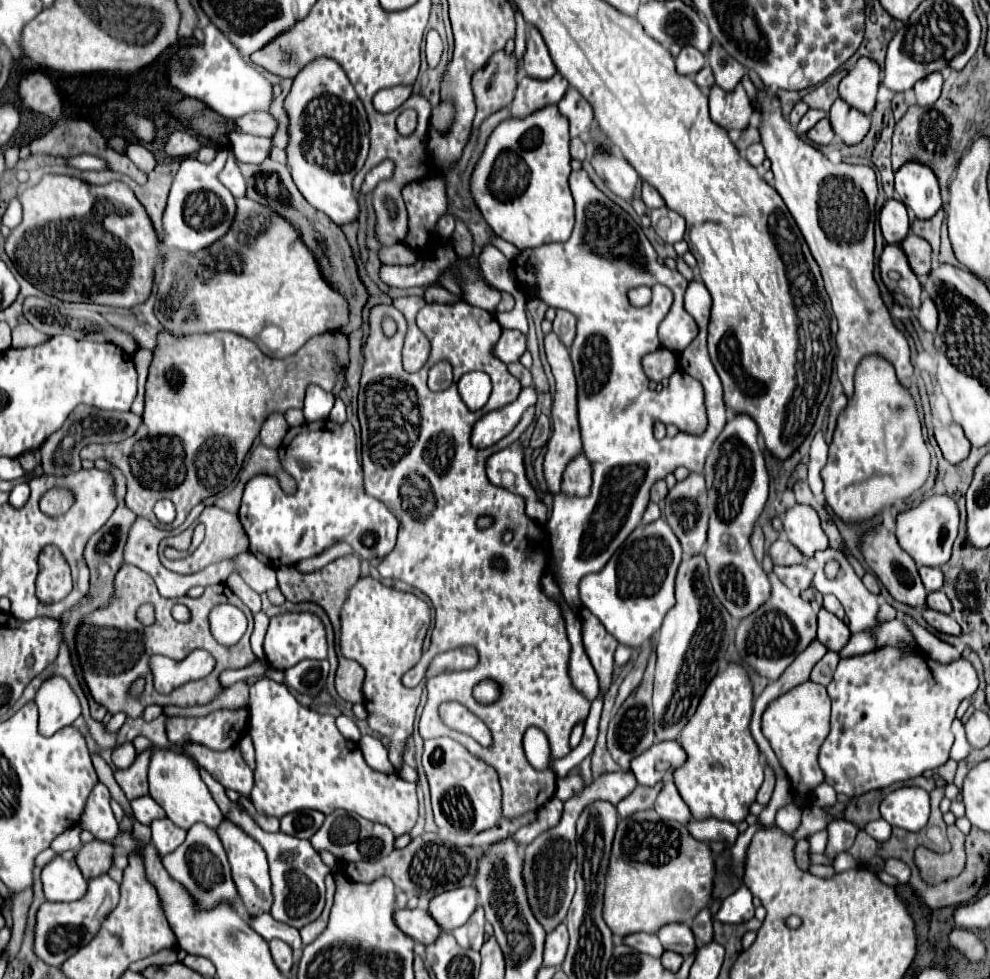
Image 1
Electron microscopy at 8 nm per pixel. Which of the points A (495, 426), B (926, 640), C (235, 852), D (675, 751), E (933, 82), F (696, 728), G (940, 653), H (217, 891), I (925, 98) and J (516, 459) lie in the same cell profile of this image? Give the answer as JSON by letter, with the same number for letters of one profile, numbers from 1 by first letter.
{"A":1,"B":2,"C":3,"D":4,"E":5,"F":6,"G":2,"H":7,"I":5,"J":8}

